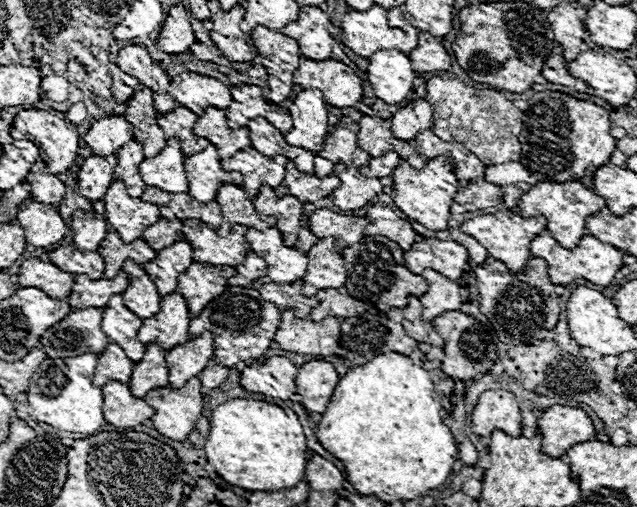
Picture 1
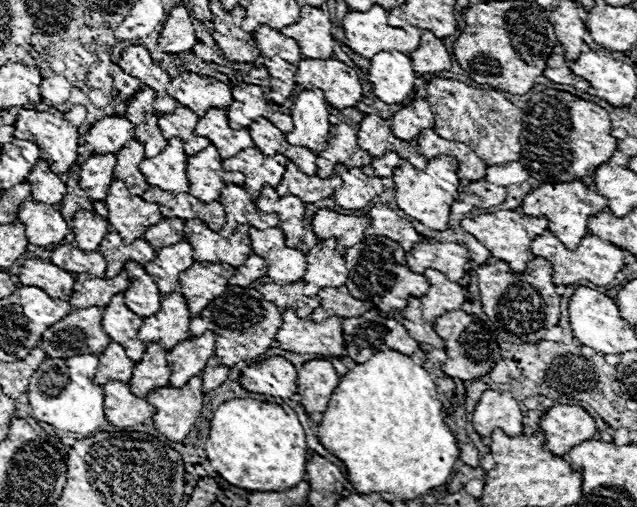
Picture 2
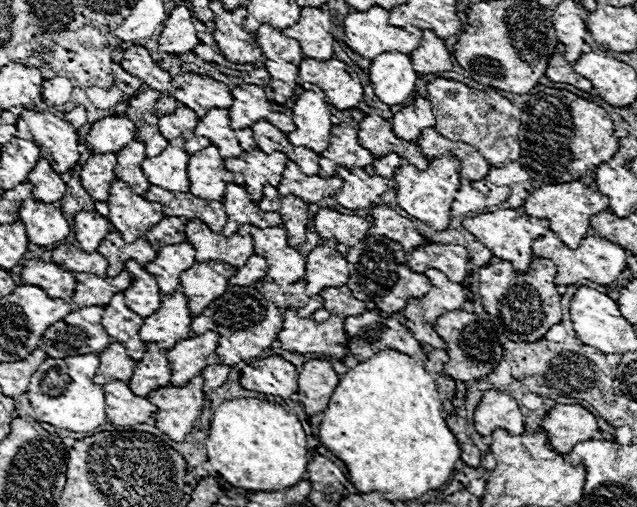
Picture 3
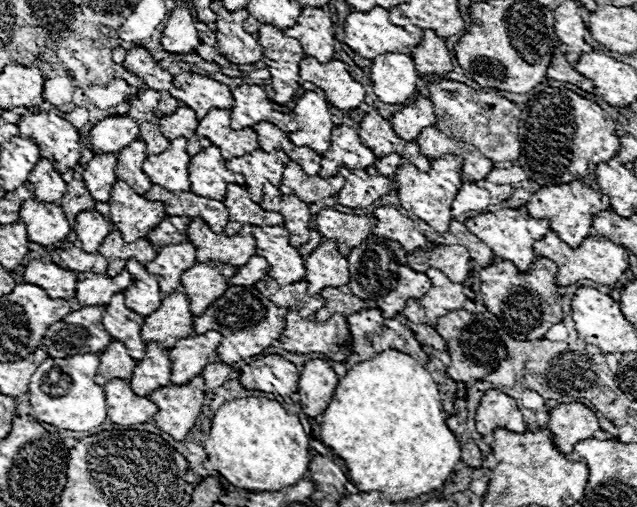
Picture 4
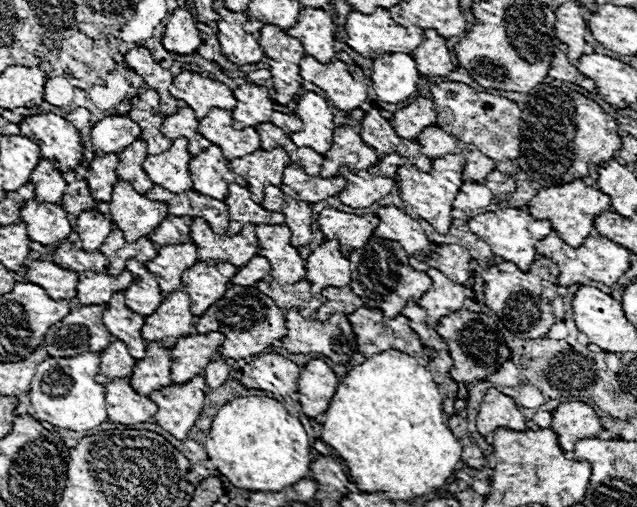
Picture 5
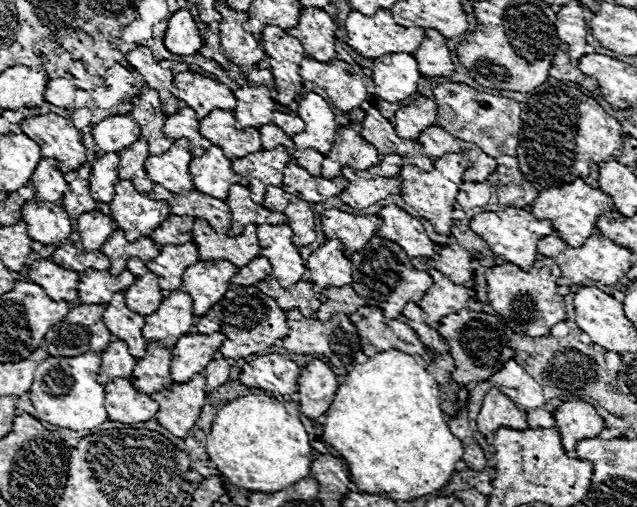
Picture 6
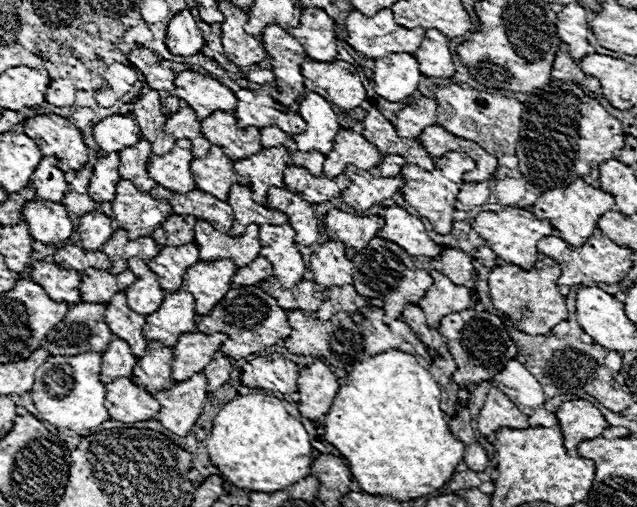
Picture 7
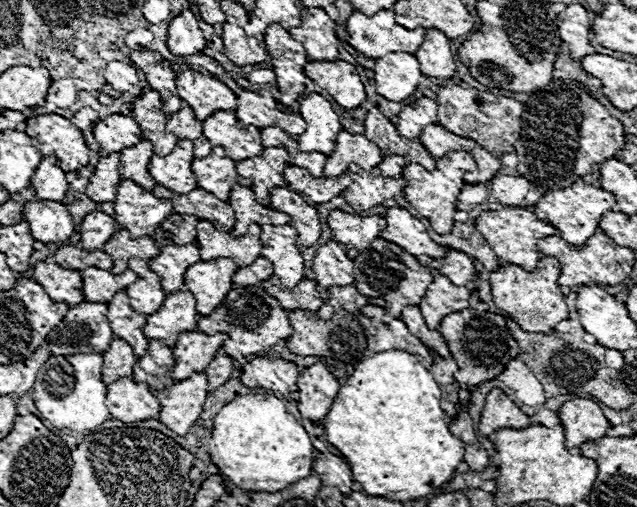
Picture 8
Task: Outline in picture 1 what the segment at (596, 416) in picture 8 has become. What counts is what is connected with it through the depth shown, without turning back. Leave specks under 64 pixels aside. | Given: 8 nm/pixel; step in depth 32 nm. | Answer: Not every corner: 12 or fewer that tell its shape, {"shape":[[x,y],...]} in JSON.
{"shape":[[550,406],[538,418],[542,450],[560,458],[594,438],[582,408]]}

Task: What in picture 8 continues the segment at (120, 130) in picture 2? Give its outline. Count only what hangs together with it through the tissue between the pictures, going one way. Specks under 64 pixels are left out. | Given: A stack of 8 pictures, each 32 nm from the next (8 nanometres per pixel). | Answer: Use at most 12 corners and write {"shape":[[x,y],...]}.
{"shape":[[124,114],[96,122],[94,138],[110,154],[136,146],[142,130]]}

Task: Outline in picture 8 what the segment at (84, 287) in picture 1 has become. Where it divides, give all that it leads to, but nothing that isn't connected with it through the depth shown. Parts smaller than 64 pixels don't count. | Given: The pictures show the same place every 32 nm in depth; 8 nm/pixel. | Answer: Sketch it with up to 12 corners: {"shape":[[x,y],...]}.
{"shape":[[82,270],[84,300],[112,300],[136,280],[132,270]]}

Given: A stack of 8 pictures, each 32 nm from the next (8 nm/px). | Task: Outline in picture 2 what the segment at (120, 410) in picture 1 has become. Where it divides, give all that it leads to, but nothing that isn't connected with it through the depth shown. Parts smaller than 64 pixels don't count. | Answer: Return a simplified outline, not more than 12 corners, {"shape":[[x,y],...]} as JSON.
{"shape":[[124,382],[104,388],[104,414],[126,428],[144,424],[156,408]]}

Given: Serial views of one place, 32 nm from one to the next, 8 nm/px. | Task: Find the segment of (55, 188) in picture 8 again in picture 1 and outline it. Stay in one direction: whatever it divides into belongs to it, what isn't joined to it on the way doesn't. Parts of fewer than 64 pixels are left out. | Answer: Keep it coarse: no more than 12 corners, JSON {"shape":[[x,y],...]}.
{"shape":[[42,160],[32,164],[26,182],[32,198],[58,204],[66,194],[64,182],[50,174]]}

